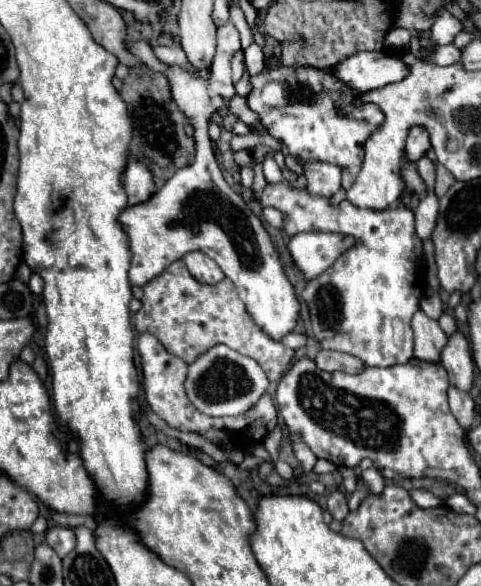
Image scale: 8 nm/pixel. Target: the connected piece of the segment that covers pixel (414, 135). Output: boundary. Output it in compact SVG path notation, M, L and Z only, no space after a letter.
M414 127L410 129L408 141L406 141L406 157L408 161L416 163L418 159L422 159L426 155L426 151L430 149L430 137L422 127Z

